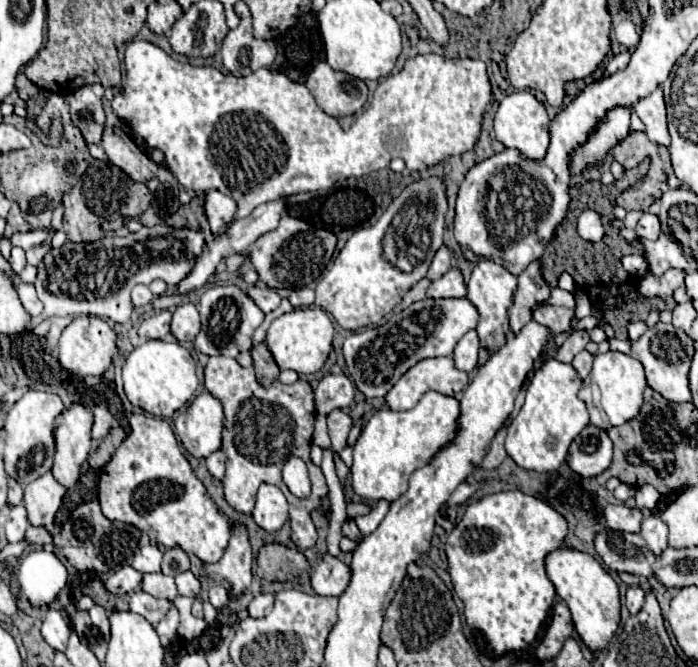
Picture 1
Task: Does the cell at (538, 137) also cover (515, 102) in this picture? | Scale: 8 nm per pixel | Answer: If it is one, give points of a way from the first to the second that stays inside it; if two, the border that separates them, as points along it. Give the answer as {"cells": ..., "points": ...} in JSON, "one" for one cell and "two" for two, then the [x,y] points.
{"cells":"one","points":[[527,120]]}

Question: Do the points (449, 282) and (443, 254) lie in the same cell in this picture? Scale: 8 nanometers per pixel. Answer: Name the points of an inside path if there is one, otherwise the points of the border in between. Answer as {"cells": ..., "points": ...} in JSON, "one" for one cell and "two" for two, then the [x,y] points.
{"cells":"two","points":[[431,282],[442,277],[442,275],[444,275],[444,273],[447,273],[451,269],[451,266],[454,265]]}

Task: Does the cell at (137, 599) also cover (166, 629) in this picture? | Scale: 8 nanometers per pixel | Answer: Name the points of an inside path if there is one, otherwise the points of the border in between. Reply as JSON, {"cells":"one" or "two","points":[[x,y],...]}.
{"cells":"two","points":[[155,626],[169,613],[169,610],[171,610],[171,608],[173,607]]}

